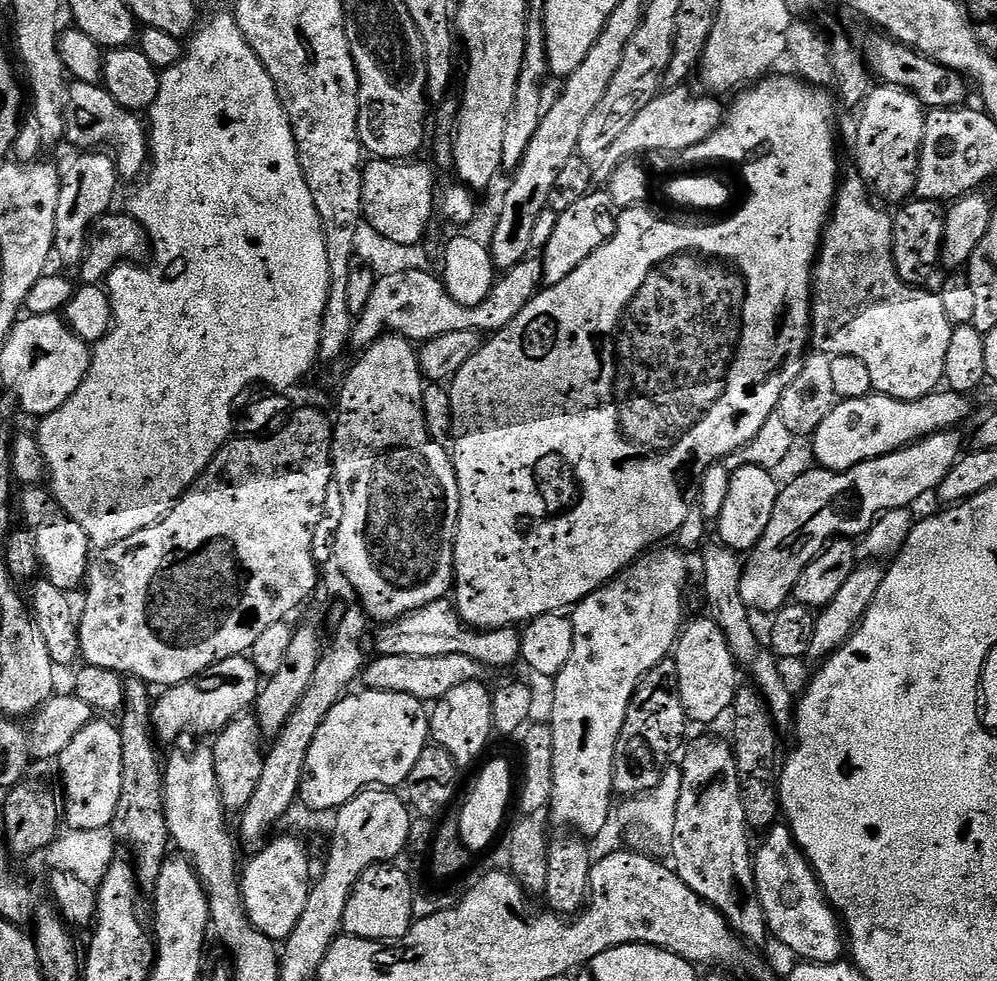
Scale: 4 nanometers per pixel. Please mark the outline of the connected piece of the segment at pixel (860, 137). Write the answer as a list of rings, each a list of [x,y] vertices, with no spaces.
[[[880,82],[867,93],[858,113],[860,125],[856,128],[855,171],[881,201],[907,201],[915,193],[916,171],[920,169],[926,115],[924,105],[913,92],[896,84]]]

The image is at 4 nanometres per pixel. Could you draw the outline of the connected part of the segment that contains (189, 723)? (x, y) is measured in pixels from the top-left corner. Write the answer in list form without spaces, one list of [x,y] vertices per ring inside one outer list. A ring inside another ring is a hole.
[[[247,655],[219,660],[192,680],[161,691],[160,701],[150,708],[150,728],[157,737],[174,740],[183,732],[222,731],[235,716],[247,713],[255,705],[262,687],[262,675]]]

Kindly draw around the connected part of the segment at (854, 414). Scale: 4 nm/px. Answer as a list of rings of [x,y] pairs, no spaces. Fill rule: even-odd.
[[[937,390],[921,400],[895,400],[879,394],[840,400],[810,437],[815,463],[831,472],[845,472],[867,460],[907,448],[935,432],[955,429],[971,414],[971,399],[971,395],[963,392]]]

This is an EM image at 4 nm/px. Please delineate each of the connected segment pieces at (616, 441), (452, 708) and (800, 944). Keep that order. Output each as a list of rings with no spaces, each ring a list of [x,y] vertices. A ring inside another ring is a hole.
[[[768,74],[768,75],[765,75],[765,76],[764,76],[764,77],[763,77],[763,78],[761,78],[761,79],[757,79],[757,80],[756,80],[756,81],[755,81],[755,83],[753,83],[753,84],[752,84],[752,85],[751,85],[751,86],[748,86],[748,87],[745,87],[745,88],[744,88],[744,89],[743,89],[743,91],[744,91],[744,90],[745,90],[745,92],[744,92],[744,93],[742,93],[742,94],[741,94],[741,96],[740,96],[740,97],[738,97],[738,98],[737,98],[737,100],[736,100],[736,101],[734,101],[734,102],[733,102],[733,104],[732,104],[732,108],[731,108],[731,104],[730,104],[730,107],[729,107],[729,108],[728,108],[728,109],[727,109],[727,112],[726,112],[726,115],[725,115],[725,117],[724,117],[724,119],[723,119],[723,121],[722,121],[722,123],[721,123],[721,125],[720,125],[720,127],[719,127],[719,128],[717,128],[717,129],[716,129],[716,131],[714,131],[714,132],[712,132],[712,133],[711,133],[711,134],[710,134],[710,135],[708,135],[708,137],[706,137],[706,139],[705,139],[705,140],[703,140],[703,141],[702,141],[702,143],[701,143],[701,144],[696,144],[696,145],[694,145],[694,147],[693,147],[693,148],[692,148],[692,149],[693,149],[693,150],[694,150],[694,154],[695,154],[695,155],[696,155],[696,156],[697,156],[697,157],[700,157],[700,156],[729,156],[729,158],[731,158],[731,160],[740,160],[740,164],[744,164],[744,173],[745,173],[745,174],[746,174],[746,178],[747,178],[747,180],[748,180],[748,184],[749,184],[749,185],[750,185],[750,186],[751,186],[751,188],[752,188],[752,201],[750,201],[750,203],[748,203],[748,204],[747,204],[747,205],[746,205],[746,206],[745,206],[745,208],[744,208],[744,212],[739,212],[739,214],[737,214],[737,216],[735,216],[735,217],[734,217],[734,218],[730,218],[730,217],[729,217],[729,216],[727,216],[727,215],[725,215],[725,218],[724,218],[724,220],[723,220],[723,221],[722,221],[722,222],[718,222],[718,223],[717,223],[717,224],[703,224],[703,225],[702,225],[702,226],[690,226],[690,225],[689,225],[689,224],[688,224],[688,223],[686,223],[686,222],[677,222],[677,221],[674,221],[674,220],[670,220],[670,219],[667,219],[667,218],[665,218],[665,217],[664,217],[664,216],[663,216],[663,215],[660,215],[660,216],[661,216],[661,217],[660,217],[660,216],[655,216],[655,214],[654,214],[654,213],[652,213],[652,212],[651,212],[651,210],[650,210],[650,209],[648,209],[648,206],[637,206],[637,207],[635,207],[635,208],[625,208],[625,209],[623,209],[623,211],[621,211],[621,212],[620,212],[620,213],[619,213],[619,216],[618,216],[618,219],[617,219],[617,221],[616,221],[616,232],[615,232],[615,233],[614,233],[614,235],[613,235],[613,236],[610,236],[610,237],[608,237],[608,240],[607,240],[607,241],[606,241],[606,242],[605,242],[605,244],[604,244],[604,245],[602,245],[602,246],[601,246],[601,247],[600,247],[600,248],[599,248],[599,249],[598,249],[598,250],[594,250],[594,254],[590,254],[590,258],[586,258],[586,262],[582,262],[582,266],[578,266],[578,270],[574,270],[574,274],[570,274],[570,276],[569,276],[569,277],[568,277],[568,278],[562,278],[562,282],[558,282],[558,283],[557,283],[557,284],[549,284],[549,285],[547,285],[547,287],[545,287],[545,288],[544,288],[544,289],[543,289],[543,290],[541,290],[541,291],[539,291],[539,292],[537,292],[537,293],[536,293],[536,297],[534,297],[534,298],[533,298],[533,299],[532,299],[532,301],[531,301],[531,302],[530,302],[530,303],[529,303],[529,304],[527,304],[527,305],[526,305],[526,307],[525,307],[525,308],[524,308],[524,309],[523,309],[523,310],[522,310],[522,314],[518,314],[518,318],[514,318],[514,322],[510,322],[510,323],[509,323],[509,324],[508,324],[508,326],[507,326],[507,327],[506,327],[506,328],[504,328],[504,329],[503,329],[503,330],[502,330],[502,331],[500,331],[500,332],[498,332],[498,333],[495,333],[495,335],[493,335],[493,336],[492,336],[492,337],[491,337],[491,338],[488,338],[488,339],[485,339],[485,340],[484,340],[484,341],[483,341],[483,343],[481,343],[481,346],[480,346],[480,349],[479,349],[479,350],[478,350],[478,351],[476,351],[476,352],[475,352],[475,354],[473,354],[473,356],[472,356],[472,357],[471,357],[471,358],[470,358],[470,362],[466,362],[466,366],[462,366],[462,370],[458,370],[458,374],[457,374],[457,375],[456,375],[456,376],[453,376],[453,377],[452,377],[452,379],[451,379],[451,381],[450,381],[450,387],[449,387],[449,388],[448,388],[448,394],[449,394],[449,398],[450,398],[450,406],[451,406],[451,407],[452,407],[452,433],[451,433],[451,437],[450,437],[450,455],[451,455],[451,458],[452,458],[452,466],[453,466],[453,468],[454,468],[454,474],[455,474],[455,475],[456,475],[456,482],[457,482],[457,484],[458,484],[458,494],[459,494],[459,495],[460,495],[460,509],[459,509],[459,510],[458,510],[458,520],[457,520],[457,522],[456,522],[456,534],[455,534],[455,537],[454,537],[454,539],[453,539],[453,542],[452,542],[452,574],[453,574],[453,577],[454,577],[454,607],[455,607],[455,610],[456,610],[456,612],[457,612],[457,613],[458,613],[458,616],[459,616],[459,619],[460,619],[460,620],[461,620],[461,621],[463,621],[463,623],[464,623],[464,624],[465,624],[465,625],[467,625],[467,627],[469,627],[469,628],[472,628],[472,629],[496,629],[496,628],[505,628],[505,627],[507,627],[507,626],[520,626],[520,625],[523,625],[523,624],[524,624],[524,623],[525,623],[525,622],[529,622],[529,621],[532,621],[532,620],[533,620],[533,619],[535,619],[535,618],[536,618],[536,617],[538,617],[538,616],[540,616],[540,615],[546,615],[546,614],[548,614],[548,613],[559,613],[559,612],[560,612],[560,611],[561,611],[561,610],[568,610],[568,609],[571,609],[571,608],[572,608],[572,607],[573,607],[573,606],[575,606],[575,605],[576,605],[576,603],[578,603],[578,601],[580,601],[580,600],[584,600],[584,599],[585,599],[585,598],[586,598],[586,597],[588,597],[588,595],[589,595],[589,594],[590,594],[590,593],[592,593],[592,592],[593,592],[593,591],[594,591],[594,590],[598,590],[598,589],[599,589],[599,588],[601,588],[601,587],[602,587],[602,585],[603,585],[603,584],[607,584],[607,583],[608,583],[608,581],[609,581],[609,580],[613,580],[613,579],[614,579],[614,578],[615,578],[615,576],[616,576],[616,575],[618,575],[618,574],[619,574],[619,572],[622,572],[622,571],[624,571],[624,569],[625,569],[625,568],[627,568],[627,567],[628,567],[628,565],[629,565],[629,564],[631,564],[631,563],[632,563],[632,561],[634,561],[634,560],[636,560],[636,559],[638,559],[638,557],[640,557],[640,556],[641,556],[641,555],[642,555],[642,554],[643,554],[643,553],[645,553],[645,552],[647,552],[647,551],[649,551],[649,549],[651,549],[651,548],[652,548],[652,547],[653,547],[653,546],[656,546],[656,545],[659,545],[659,544],[660,544],[660,543],[661,543],[661,542],[664,542],[664,541],[667,541],[667,540],[664,540],[664,539],[666,539],[666,538],[667,538],[667,536],[668,536],[668,539],[669,539],[669,538],[672,538],[672,537],[675,537],[675,535],[676,535],[676,533],[677,533],[677,532],[678,532],[678,530],[679,530],[679,528],[680,528],[680,527],[681,527],[681,526],[682,526],[682,522],[683,522],[683,520],[684,520],[684,519],[685,519],[685,517],[686,517],[686,512],[687,512],[687,511],[688,511],[688,510],[689,510],[689,509],[690,509],[690,502],[688,502],[688,479],[690,479],[690,478],[691,478],[691,476],[692,476],[692,471],[694,471],[694,470],[695,470],[695,468],[696,468],[696,464],[697,464],[697,466],[698,466],[698,468],[697,468],[697,469],[700,469],[700,470],[703,470],[703,469],[705,469],[705,468],[707,468],[707,467],[708,467],[708,465],[709,465],[709,464],[714,464],[714,463],[717,463],[717,462],[720,462],[720,461],[723,461],[723,460],[724,460],[724,459],[725,459],[725,458],[728,458],[728,457],[724,457],[724,456],[728,456],[728,455],[730,455],[730,454],[731,454],[731,452],[734,452],[734,451],[736,451],[736,450],[737,450],[737,449],[738,449],[738,450],[744,450],[744,449],[745,449],[745,448],[746,448],[746,447],[747,447],[747,445],[748,445],[748,443],[749,443],[749,442],[751,442],[751,441],[752,441],[752,439],[753,439],[753,437],[754,437],[754,436],[755,436],[755,434],[756,434],[756,433],[757,433],[757,432],[759,432],[759,430],[760,430],[760,428],[762,428],[762,426],[764,426],[764,424],[766,424],[766,420],[767,420],[767,419],[768,419],[768,418],[770,418],[770,416],[771,416],[771,415],[772,415],[772,414],[773,414],[773,413],[775,413],[775,412],[776,412],[776,411],[777,411],[777,409],[779,409],[779,407],[780,407],[780,398],[781,398],[781,396],[782,396],[782,394],[783,394],[783,393],[784,393],[784,390],[785,390],[785,388],[786,388],[786,386],[787,386],[787,385],[788,385],[788,383],[789,383],[789,382],[790,382],[790,381],[792,381],[792,379],[793,379],[793,378],[794,378],[794,377],[796,377],[796,376],[797,376],[797,374],[798,374],[798,373],[799,373],[799,372],[800,372],[800,365],[801,365],[801,364],[803,364],[803,362],[804,362],[804,357],[805,357],[805,355],[806,355],[806,353],[807,353],[807,352],[808,352],[808,351],[809,351],[809,348],[810,348],[810,333],[811,333],[811,331],[812,331],[812,306],[813,306],[813,303],[814,303],[814,265],[815,265],[815,262],[816,262],[816,258],[817,258],[817,255],[818,255],[818,253],[819,253],[819,250],[820,250],[820,241],[821,241],[821,239],[822,239],[822,237],[823,237],[823,235],[824,235],[824,229],[825,229],[825,227],[826,227],[826,225],[827,225],[827,223],[828,223],[828,217],[829,217],[829,216],[831,216],[831,214],[832,214],[832,210],[833,210],[833,207],[834,207],[834,205],[835,205],[835,202],[836,202],[836,194],[837,194],[837,191],[838,191],[838,177],[839,177],[839,176],[840,176],[840,175],[841,175],[841,172],[840,172],[840,164],[839,164],[839,162],[838,162],[838,161],[836,161],[836,106],[837,106],[837,107],[838,107],[838,104],[837,104],[837,101],[836,101],[836,100],[835,100],[835,102],[834,102],[834,101],[832,101],[832,96],[831,96],[831,94],[830,94],[830,93],[828,93],[828,92],[830,92],[830,91],[829,91],[829,89],[828,89],[828,88],[827,88],[827,87],[817,87],[817,86],[816,86],[816,85],[814,85],[814,84],[812,84],[812,83],[809,83],[809,82],[808,82],[808,81],[807,81],[807,80],[805,80],[805,79],[801,79],[801,78],[800,78],[800,77],[799,77],[799,76],[797,76],[797,75],[787,75],[787,74]]]
[[[470,680],[454,686],[441,700],[431,705],[428,718],[430,740],[437,748],[444,748],[457,765],[472,764],[484,752],[488,735],[493,735],[492,693],[489,685],[480,680]]]
[[[776,822],[763,833],[764,841],[754,852],[752,874],[756,879],[756,899],[768,919],[768,931],[801,961],[835,964],[846,952],[846,932],[841,917],[824,897],[816,872],[792,837],[787,823]]]

